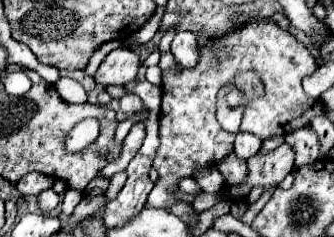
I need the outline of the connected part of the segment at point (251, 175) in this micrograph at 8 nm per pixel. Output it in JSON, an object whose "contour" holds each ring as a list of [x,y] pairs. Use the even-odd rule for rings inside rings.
{"contour":[[[287,143],[269,153],[257,153],[247,159],[245,185],[225,187],[223,195],[227,199],[245,197],[253,187],[263,187],[263,191],[269,191],[277,187],[291,173],[293,163],[295,163],[295,153]]]}

